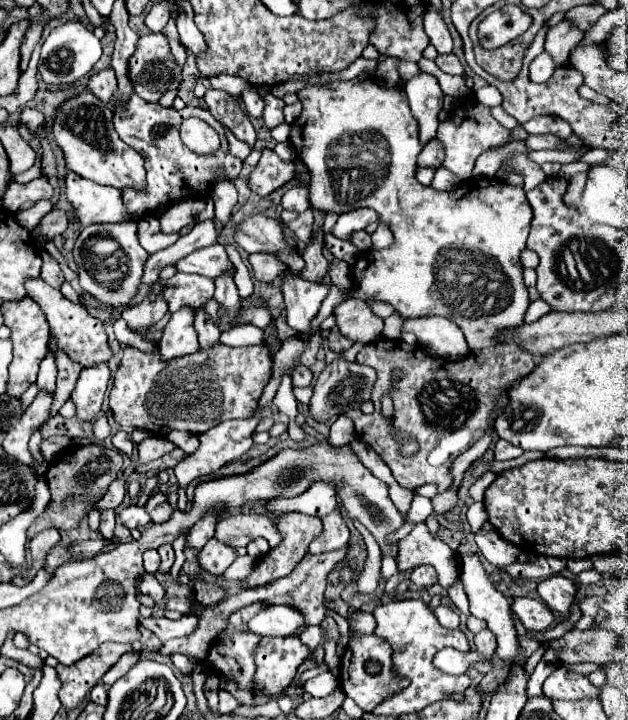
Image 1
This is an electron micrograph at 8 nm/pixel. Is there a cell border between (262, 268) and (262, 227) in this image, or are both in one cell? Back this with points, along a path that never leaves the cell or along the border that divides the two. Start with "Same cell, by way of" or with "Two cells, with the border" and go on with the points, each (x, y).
Two cells, with the border (250, 254), (271, 253), (272, 255), (276, 255), (279, 259), (282, 259), (284, 262), (287, 262), (288, 266), (290, 266), (290, 270)

